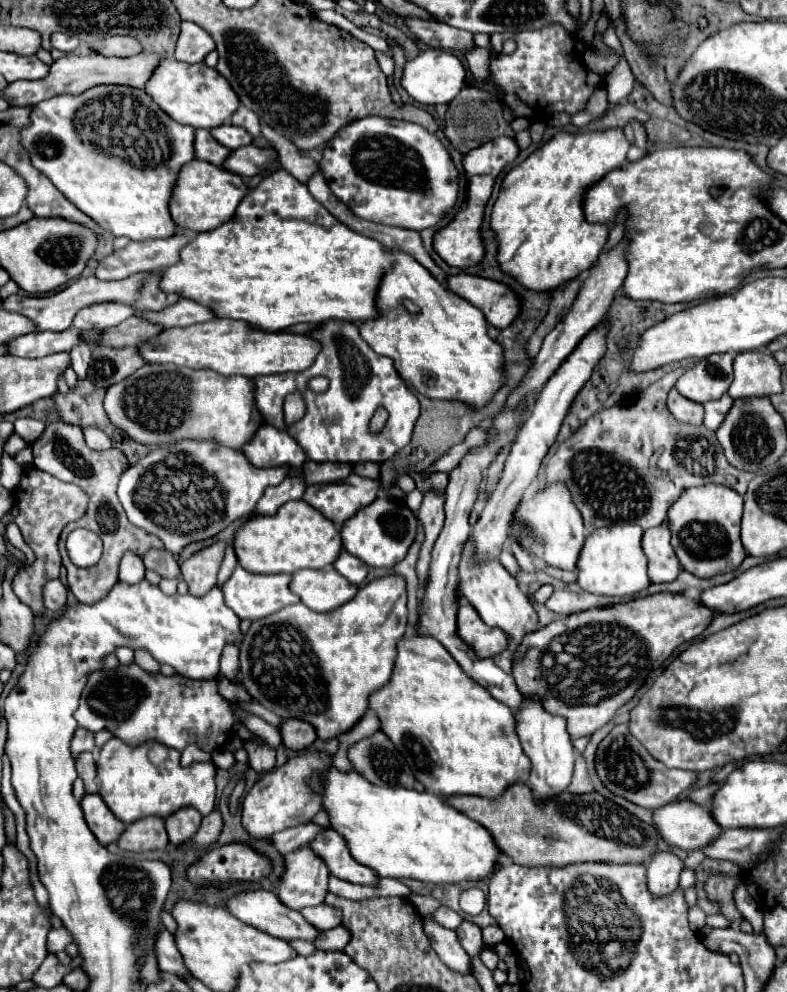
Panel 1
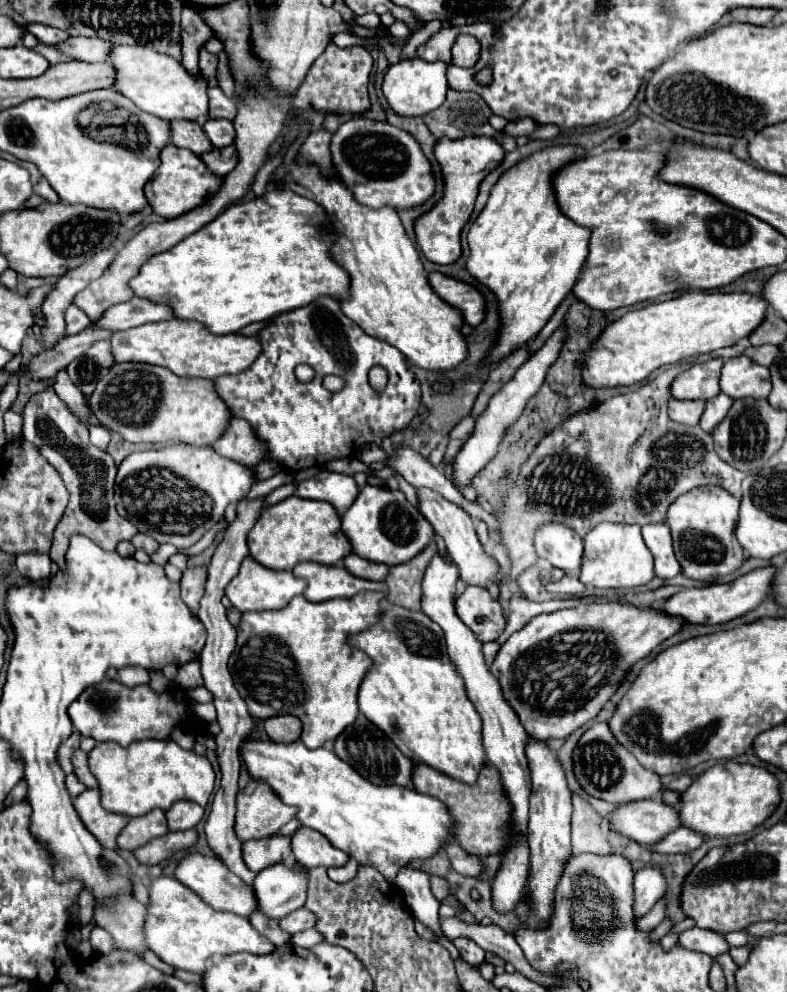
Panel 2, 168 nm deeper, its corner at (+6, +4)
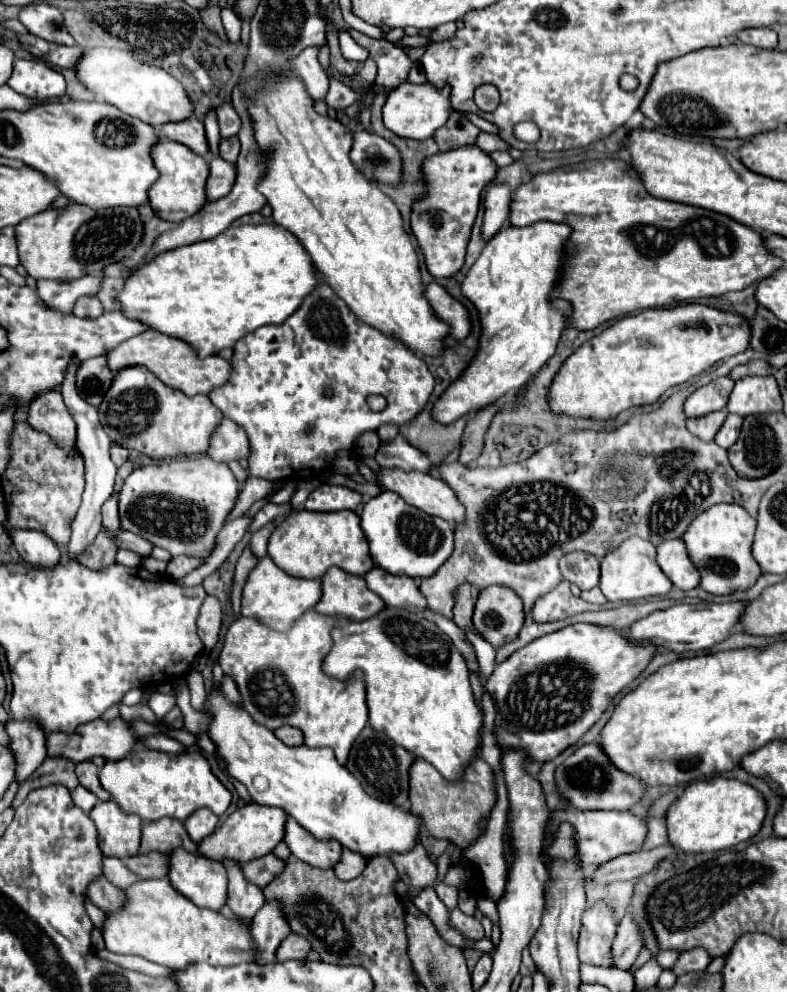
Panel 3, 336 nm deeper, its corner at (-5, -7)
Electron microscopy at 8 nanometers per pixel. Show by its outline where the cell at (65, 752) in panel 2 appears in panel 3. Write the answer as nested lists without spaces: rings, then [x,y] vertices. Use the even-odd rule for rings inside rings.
[[[47,757],[41,767],[23,783],[19,785],[17,797],[13,801],[13,807],[21,805],[27,797],[37,787],[49,787],[49,785],[65,785],[67,789],[75,789],[79,785],[79,779],[75,775],[75,761],[69,761],[67,757]]]

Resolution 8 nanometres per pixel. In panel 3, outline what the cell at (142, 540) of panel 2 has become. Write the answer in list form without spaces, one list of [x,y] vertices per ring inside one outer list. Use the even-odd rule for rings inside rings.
[[[121,531],[115,535],[115,543],[123,549],[129,549],[129,551],[135,551],[139,553],[141,557],[149,557],[151,551],[153,551],[153,545],[149,541],[145,541],[143,537],[131,533],[131,531]]]

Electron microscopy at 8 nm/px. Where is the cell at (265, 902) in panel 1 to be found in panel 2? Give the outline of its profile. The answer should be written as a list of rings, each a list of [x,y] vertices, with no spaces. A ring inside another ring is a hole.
[[[192,852],[178,862],[174,876],[186,888],[196,892],[214,910],[226,910],[226,912],[234,912],[240,916],[248,916],[250,912],[256,910],[252,886],[246,886],[236,874],[230,874],[230,870],[226,870],[226,866],[222,866],[222,862],[214,856],[204,856],[200,852]]]

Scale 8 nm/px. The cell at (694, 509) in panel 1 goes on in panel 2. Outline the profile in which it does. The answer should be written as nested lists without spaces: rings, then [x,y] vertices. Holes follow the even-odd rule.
[[[702,486],[698,490],[692,490],[690,494],[684,494],[682,498],[678,498],[678,502],[674,502],[674,506],[670,506],[666,524],[672,530],[674,552],[678,562],[682,564],[684,576],[700,582],[714,582],[742,566],[746,556],[734,536],[738,508],[740,500],[720,486]]]

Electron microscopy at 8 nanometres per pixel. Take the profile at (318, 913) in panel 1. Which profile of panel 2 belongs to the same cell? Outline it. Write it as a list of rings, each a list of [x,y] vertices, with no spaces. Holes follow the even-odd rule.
[[[298,908],[298,910],[290,912],[288,916],[284,916],[278,924],[284,932],[296,934],[296,932],[302,932],[306,928],[314,928],[314,922],[316,922],[314,914],[310,914],[306,908]]]

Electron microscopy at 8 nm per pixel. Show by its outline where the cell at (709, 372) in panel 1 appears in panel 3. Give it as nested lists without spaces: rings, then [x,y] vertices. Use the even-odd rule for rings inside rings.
[[[719,377],[717,381],[711,381],[705,387],[699,387],[695,393],[691,393],[685,401],[685,415],[687,417],[701,417],[713,411],[719,411],[727,405],[727,397],[733,389],[735,381],[731,377]]]

